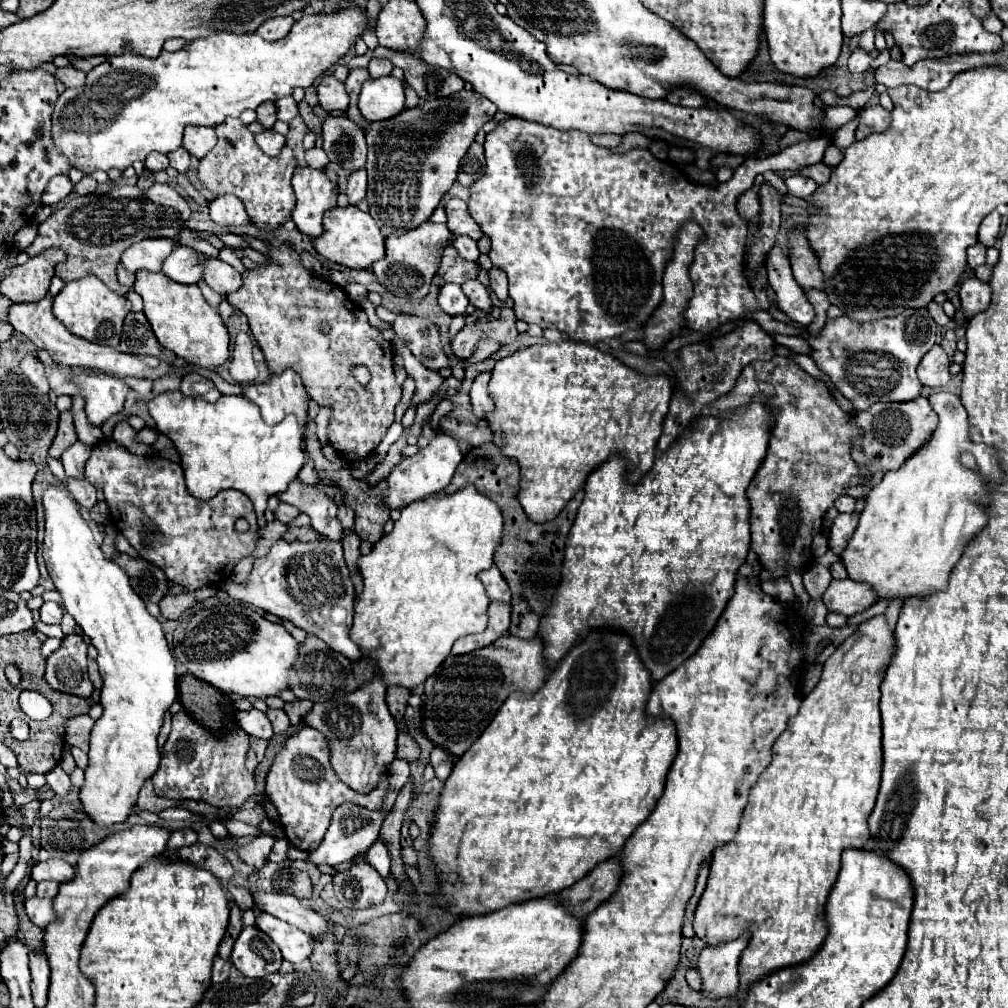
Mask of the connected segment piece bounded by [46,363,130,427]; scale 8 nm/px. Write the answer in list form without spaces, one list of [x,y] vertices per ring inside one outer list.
[[[56,363],[54,367],[46,367],[46,377],[48,377],[48,383],[50,383],[50,389],[56,393],[56,395],[82,395],[84,397],[84,403],[86,403],[86,417],[92,425],[96,427],[102,427],[102,423],[106,419],[110,419],[112,415],[120,413],[124,409],[124,401],[126,401],[126,395],[130,393],[130,387],[118,379],[118,377],[112,377],[112,375],[106,375],[106,373],[78,373],[74,371],[72,367],[66,367],[66,365],[60,365]]]

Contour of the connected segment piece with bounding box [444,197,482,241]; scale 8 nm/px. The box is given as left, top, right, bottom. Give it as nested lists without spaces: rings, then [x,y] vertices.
[[[446,197],[444,205],[446,205],[448,229],[454,235],[468,235],[468,237],[472,237],[476,241],[482,237],[480,225],[476,225],[476,221],[472,219],[472,215],[468,213],[466,203],[460,197]]]

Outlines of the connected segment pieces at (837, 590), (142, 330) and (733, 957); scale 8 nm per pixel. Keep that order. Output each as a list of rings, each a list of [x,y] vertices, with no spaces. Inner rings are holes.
[[[848,577],[842,581],[832,579],[832,583],[822,595],[822,601],[830,613],[842,613],[846,617],[852,617],[870,609],[878,601],[878,597],[872,585],[856,583]]]
[[[130,311],[124,319],[122,341],[116,349],[120,349],[122,353],[130,353],[130,355],[154,355],[168,363],[172,363],[176,359],[176,355],[172,351],[158,345],[146,315],[134,313],[134,311]]]
[[[744,931],[738,939],[710,945],[702,949],[698,959],[698,971],[702,977],[702,993],[710,997],[730,997],[738,993],[738,961],[748,947],[750,931]]]

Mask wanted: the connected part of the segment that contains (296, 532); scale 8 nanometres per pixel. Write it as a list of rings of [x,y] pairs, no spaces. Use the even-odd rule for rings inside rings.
[[[290,527],[284,533],[284,539],[288,539],[288,541],[318,541],[322,537],[312,527]]]

